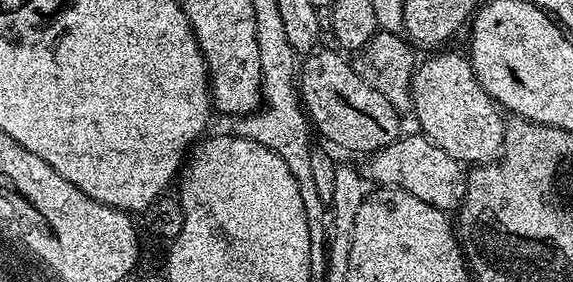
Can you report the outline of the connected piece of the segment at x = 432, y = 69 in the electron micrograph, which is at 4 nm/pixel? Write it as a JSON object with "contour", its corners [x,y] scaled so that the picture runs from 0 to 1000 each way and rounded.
{"contour":[[[770,188],[764,202],[749,202],[729,227],[721,248],[721,379],[728,401],[728,429],[735,440],[733,468],[749,496],[757,500],[766,525],[780,535],[798,571],[817,578],[853,578],[881,525],[883,418],[845,309],[832,291],[832,270],[818,223],[817,199],[798,188]]]}

